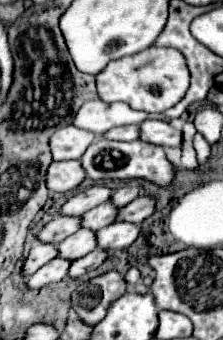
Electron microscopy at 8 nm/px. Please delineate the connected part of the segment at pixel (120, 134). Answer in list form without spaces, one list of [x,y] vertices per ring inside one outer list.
[[[120,126],[120,128],[112,128],[110,132],[104,134],[104,138],[108,140],[126,140],[126,142],[132,142],[132,140],[140,140],[138,136],[138,126]]]

